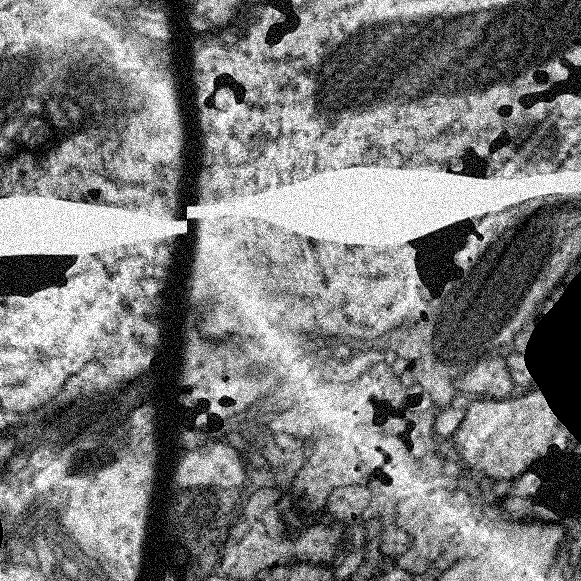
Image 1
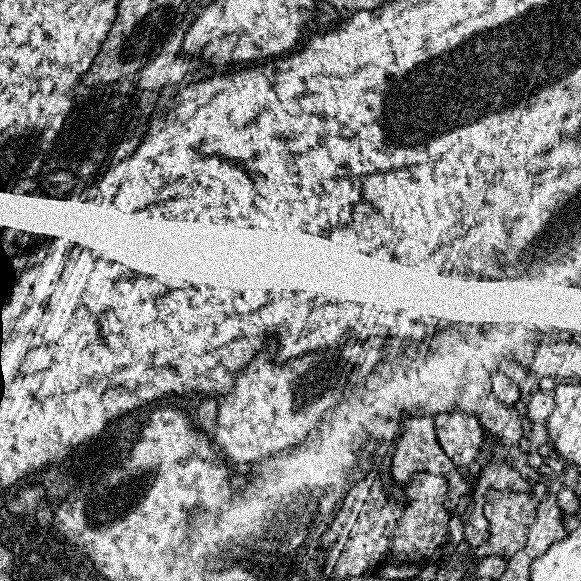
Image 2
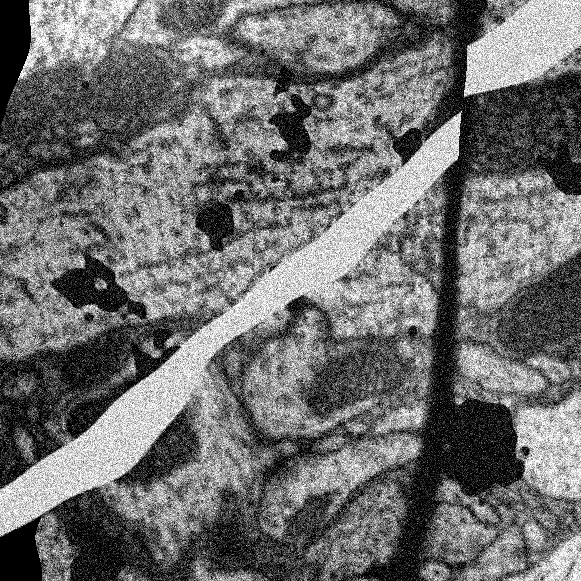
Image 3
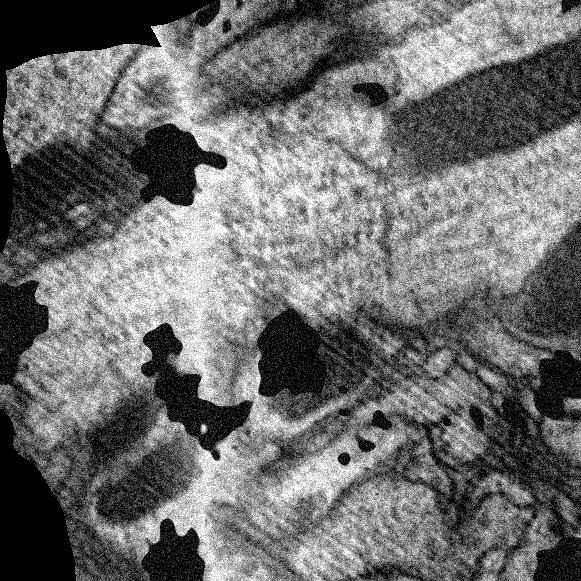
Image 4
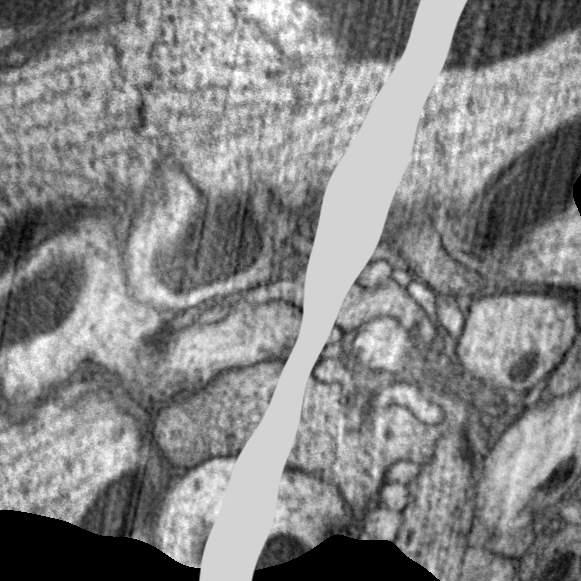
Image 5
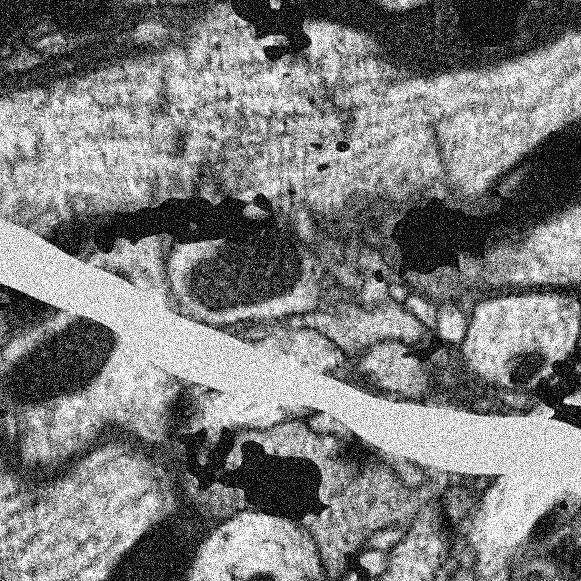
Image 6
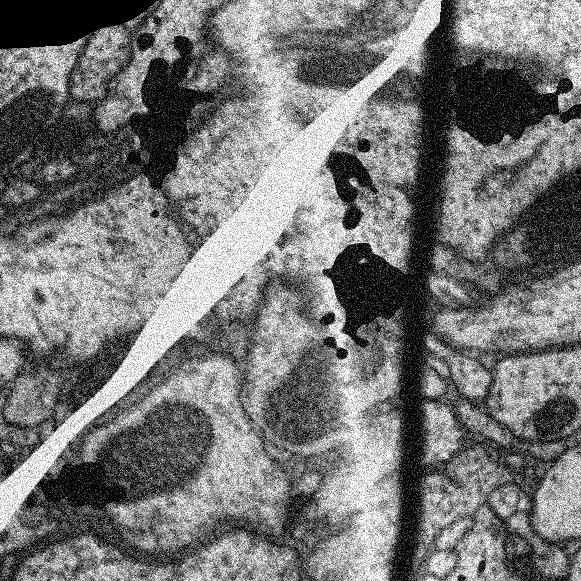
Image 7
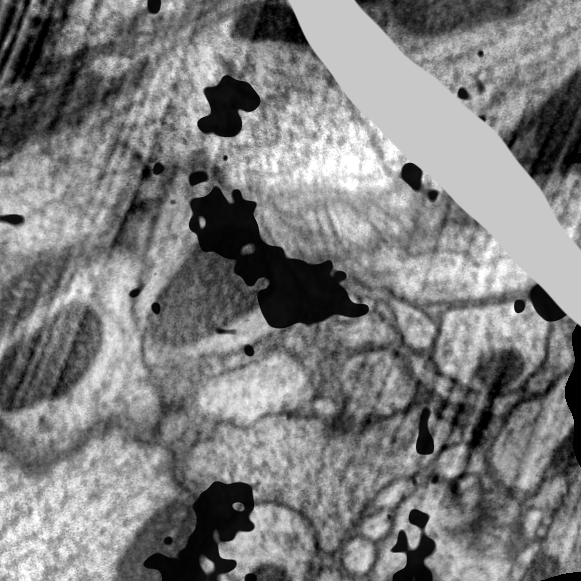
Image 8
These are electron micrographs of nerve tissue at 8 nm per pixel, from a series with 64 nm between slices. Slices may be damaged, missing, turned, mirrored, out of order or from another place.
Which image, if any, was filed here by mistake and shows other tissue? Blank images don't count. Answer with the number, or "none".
none

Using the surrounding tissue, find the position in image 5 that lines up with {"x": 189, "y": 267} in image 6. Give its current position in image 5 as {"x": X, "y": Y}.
{"x": 149, "y": 246}

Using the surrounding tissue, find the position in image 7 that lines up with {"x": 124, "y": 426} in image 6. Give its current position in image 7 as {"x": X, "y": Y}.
{"x": 239, "y": 521}

